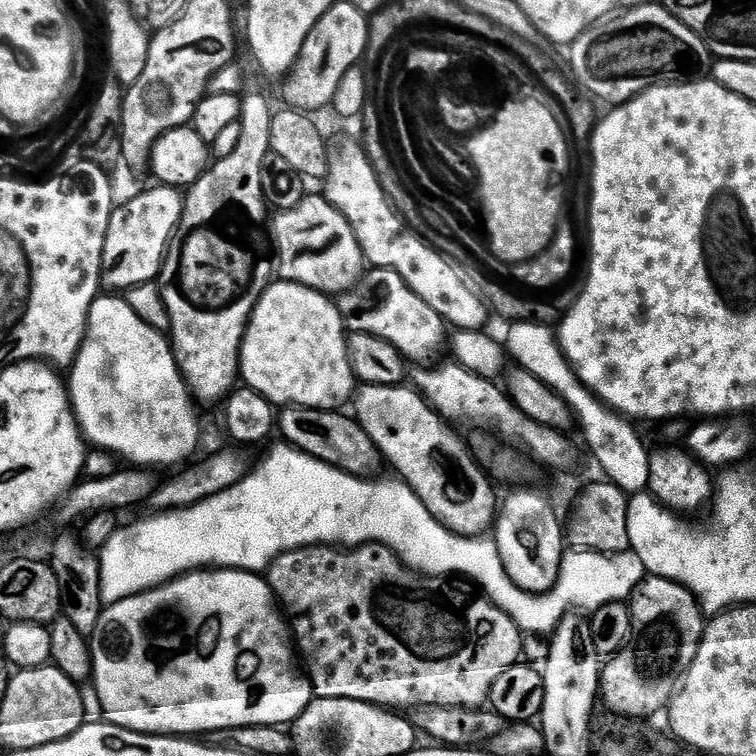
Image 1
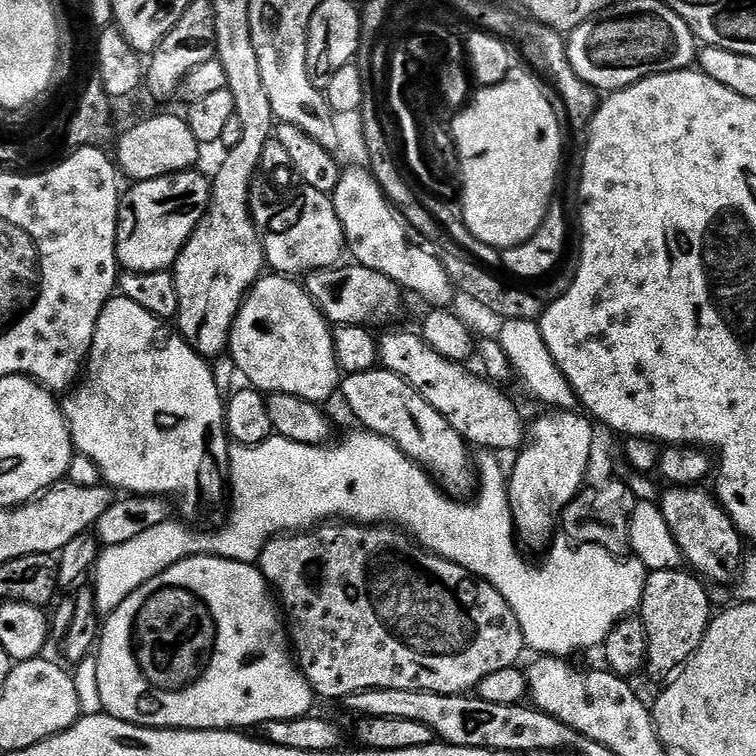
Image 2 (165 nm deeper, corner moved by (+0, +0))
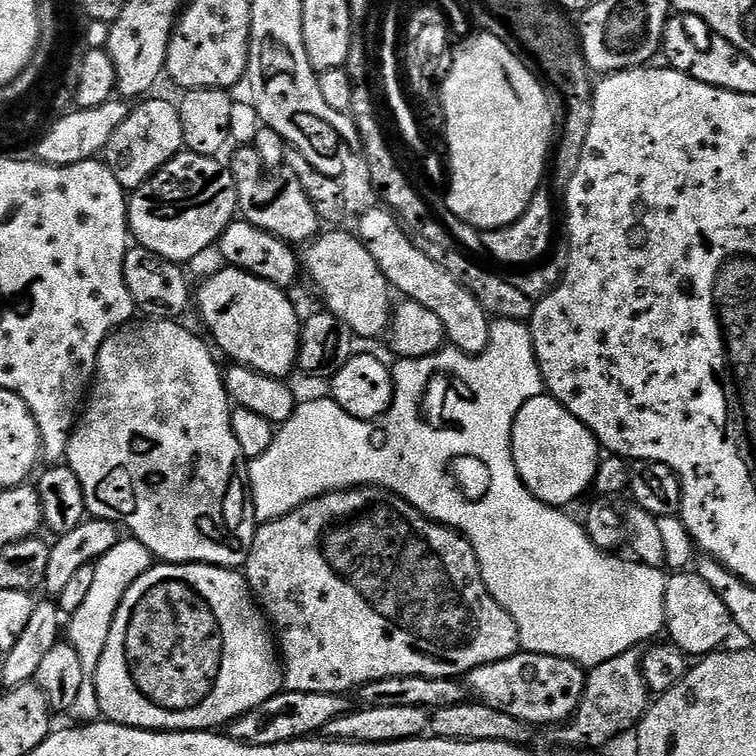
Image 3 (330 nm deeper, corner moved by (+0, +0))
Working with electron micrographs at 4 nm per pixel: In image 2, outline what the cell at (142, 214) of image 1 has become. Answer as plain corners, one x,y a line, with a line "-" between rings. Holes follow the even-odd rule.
200,170
176,172
173,176
150,178
131,185
132,189
123,193
118,214
116,231
116,258
121,269
129,272
163,272
171,269
186,246
190,234
208,213
208,203
212,200
212,182

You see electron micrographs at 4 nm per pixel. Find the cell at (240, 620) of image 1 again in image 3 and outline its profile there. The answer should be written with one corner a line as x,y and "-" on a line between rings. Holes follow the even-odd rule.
156,562
146,570
146,574
139,576
128,587
126,594
120,600
114,622
108,628
110,638
106,638
106,650
102,652
99,663
94,666
94,672
96,672
96,698
100,702
101,710
104,711
101,713
107,719
111,720
113,724
128,724
131,728
151,728
165,732
216,730
221,727
219,724
231,725
232,721
237,720
239,716
257,708
262,702
266,702
276,692
285,687
286,673
282,667
282,656
278,651
277,637
274,635
257,597
252,589
248,587
247,579
241,573
239,576
236,572
239,571
235,567
219,564

